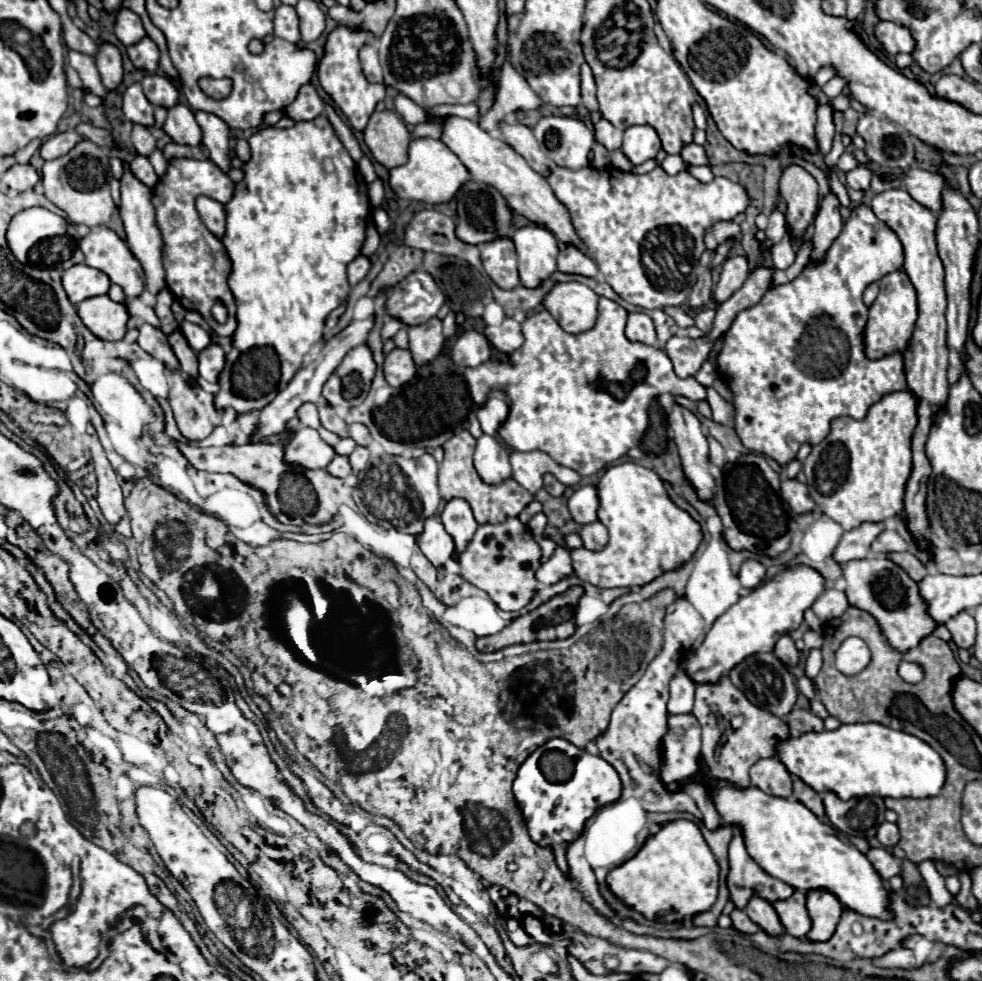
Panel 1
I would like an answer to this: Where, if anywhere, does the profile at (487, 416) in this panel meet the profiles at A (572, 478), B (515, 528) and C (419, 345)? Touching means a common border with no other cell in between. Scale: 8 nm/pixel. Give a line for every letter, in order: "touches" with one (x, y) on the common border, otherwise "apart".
A: apart
B: apart
C: apart

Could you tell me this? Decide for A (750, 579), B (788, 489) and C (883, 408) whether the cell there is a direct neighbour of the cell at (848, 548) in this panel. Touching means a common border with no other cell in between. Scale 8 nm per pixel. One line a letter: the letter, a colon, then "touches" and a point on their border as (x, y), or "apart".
A: apart
B: apart
C: touches (861, 523)

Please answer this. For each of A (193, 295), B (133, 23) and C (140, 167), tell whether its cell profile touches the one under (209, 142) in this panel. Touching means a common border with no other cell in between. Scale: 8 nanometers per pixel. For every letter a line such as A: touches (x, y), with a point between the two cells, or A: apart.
A: touches (217, 166)
B: apart
C: apart

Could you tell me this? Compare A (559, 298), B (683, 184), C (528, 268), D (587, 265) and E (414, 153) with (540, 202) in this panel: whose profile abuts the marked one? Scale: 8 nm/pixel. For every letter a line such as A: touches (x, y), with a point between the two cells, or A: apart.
A: apart
B: touches (569, 214)
C: touches (548, 229)
D: touches (577, 248)
E: touches (457, 157)

